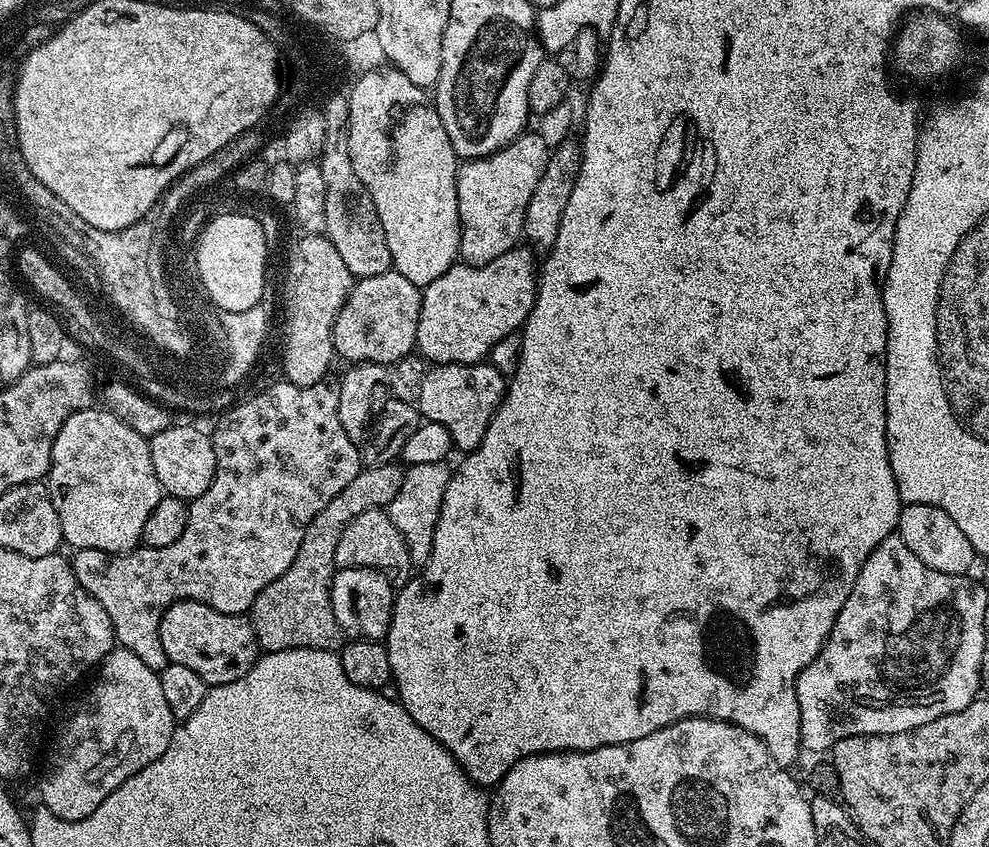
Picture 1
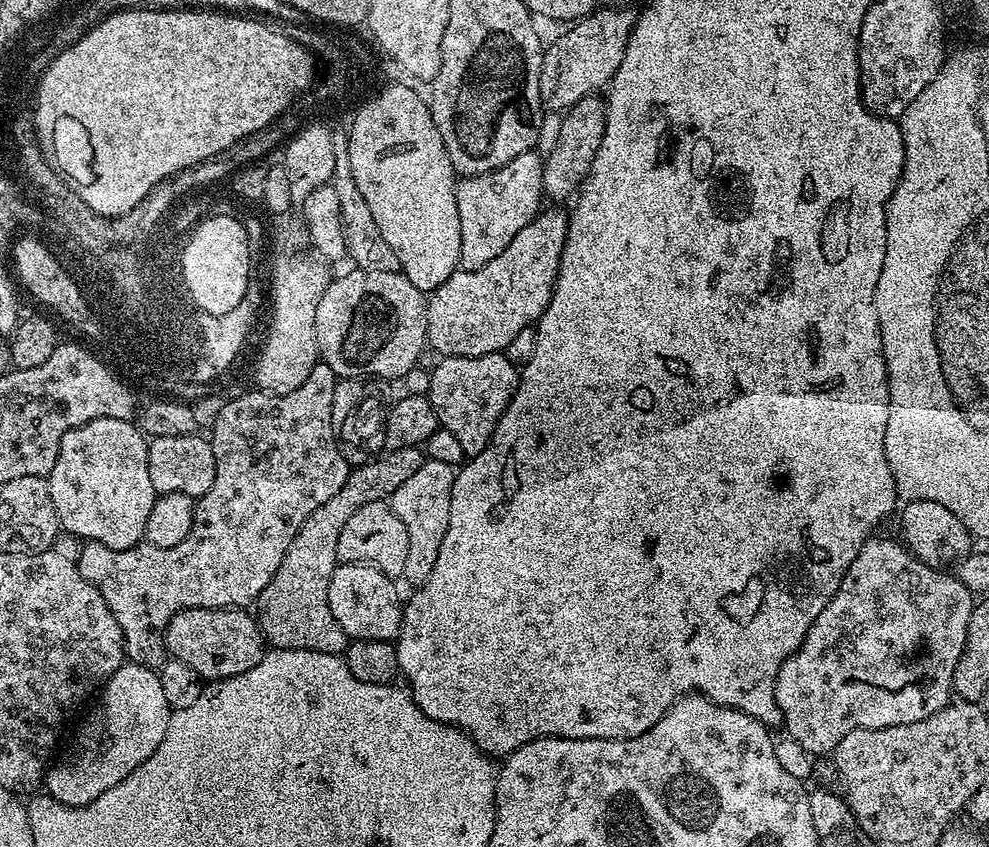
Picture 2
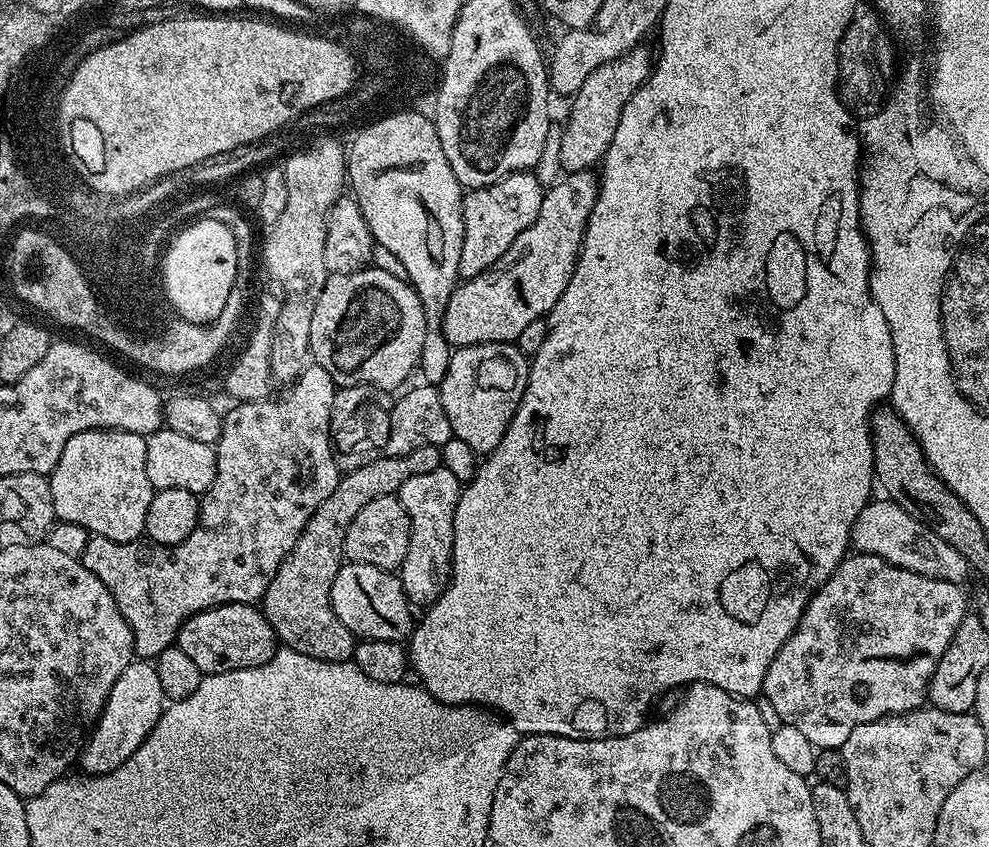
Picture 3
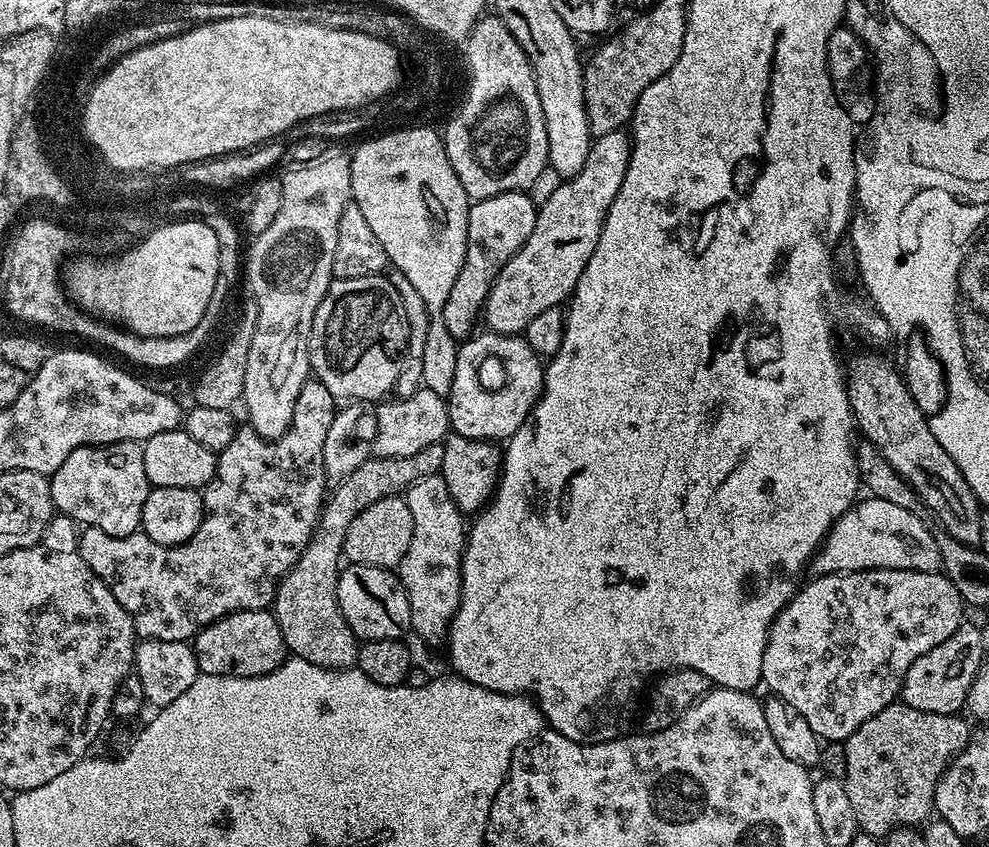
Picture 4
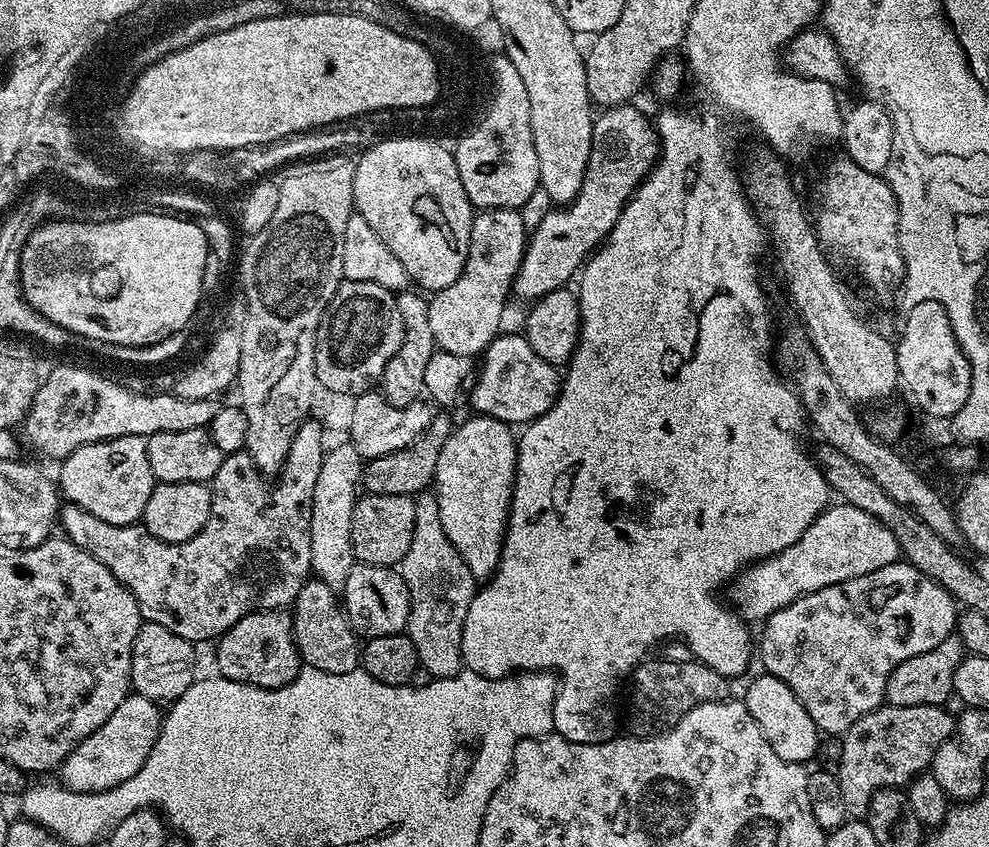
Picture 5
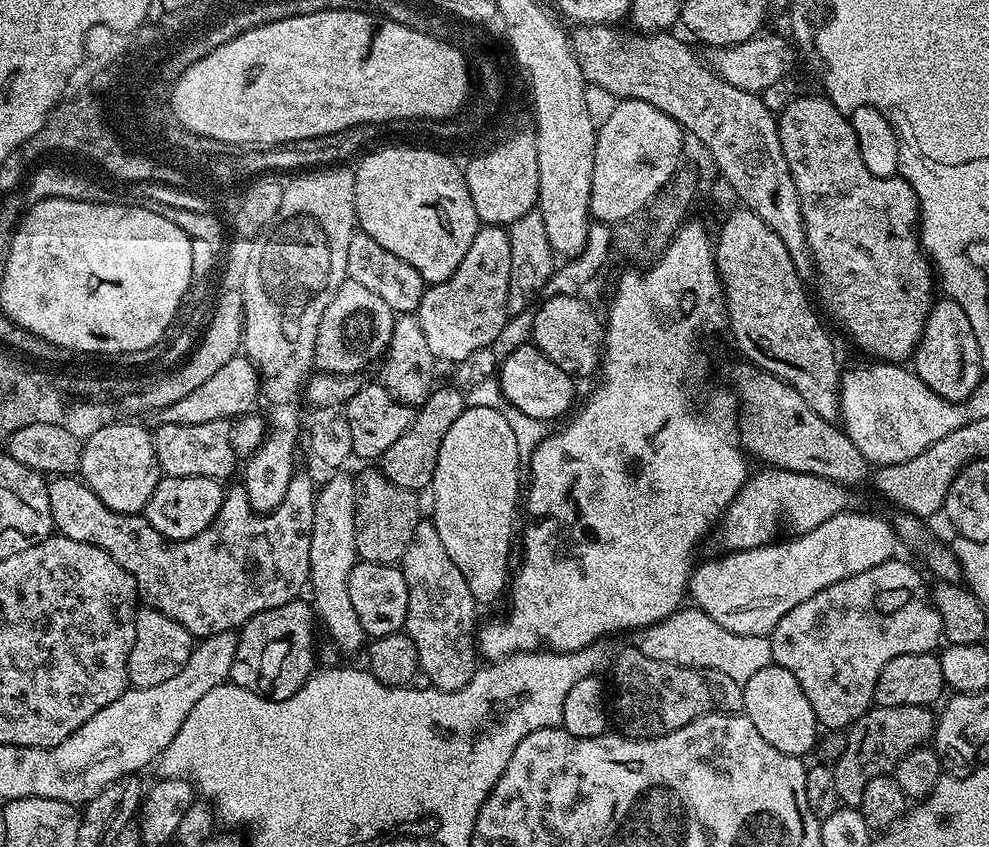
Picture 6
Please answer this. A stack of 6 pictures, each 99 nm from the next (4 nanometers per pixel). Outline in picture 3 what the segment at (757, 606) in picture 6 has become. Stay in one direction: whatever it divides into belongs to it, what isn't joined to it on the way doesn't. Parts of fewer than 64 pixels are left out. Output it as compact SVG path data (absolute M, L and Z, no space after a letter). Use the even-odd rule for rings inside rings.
M889 498L873 499L858 514L852 527L851 547L857 553L865 552L871 556L890 562L895 568L910 570L936 581L949 581L952 584L965 585L972 569L966 558L955 550L948 542L943 542L932 532L927 524L916 520L913 516Z

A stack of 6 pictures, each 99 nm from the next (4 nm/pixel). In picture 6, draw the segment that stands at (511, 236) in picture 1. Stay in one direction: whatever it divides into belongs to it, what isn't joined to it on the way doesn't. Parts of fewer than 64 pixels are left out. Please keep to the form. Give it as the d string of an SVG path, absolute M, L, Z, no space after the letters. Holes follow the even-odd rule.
M499 224L481 226L476 232L466 258L449 280L428 284L414 313L437 361L468 360L475 352L491 349L498 330L509 318L507 291L510 285L510 242L507 227Z

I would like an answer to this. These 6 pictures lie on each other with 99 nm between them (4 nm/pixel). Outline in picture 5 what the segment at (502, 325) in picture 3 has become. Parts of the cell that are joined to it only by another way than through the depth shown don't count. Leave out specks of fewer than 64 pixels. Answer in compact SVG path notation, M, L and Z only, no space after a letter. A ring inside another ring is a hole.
M632 102L619 104L616 108L603 109L593 119L590 162L582 178L582 190L578 190L570 203L553 207L530 232L516 281L512 284L517 297L535 302L565 287L568 279L583 269L588 257L607 241L633 192L652 171L660 157L660 137L656 135L655 123L647 120L636 106Z

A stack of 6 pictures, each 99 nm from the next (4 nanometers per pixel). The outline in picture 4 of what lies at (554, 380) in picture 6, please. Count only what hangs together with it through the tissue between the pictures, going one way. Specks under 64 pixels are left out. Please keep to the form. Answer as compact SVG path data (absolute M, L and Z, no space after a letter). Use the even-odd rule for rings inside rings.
M487 330L481 332L481 336L479 334L473 335L460 344L458 362L454 365L454 386L450 386L450 394L446 398L448 402L448 426L455 435L462 438L507 442L520 429L522 422L526 422L526 418L532 413L532 407L536 404L536 399L539 398L540 392L544 388L545 365L542 363L541 357L537 356L536 351L528 345L523 335L513 334L511 336L503 336L500 332L490 332Z

